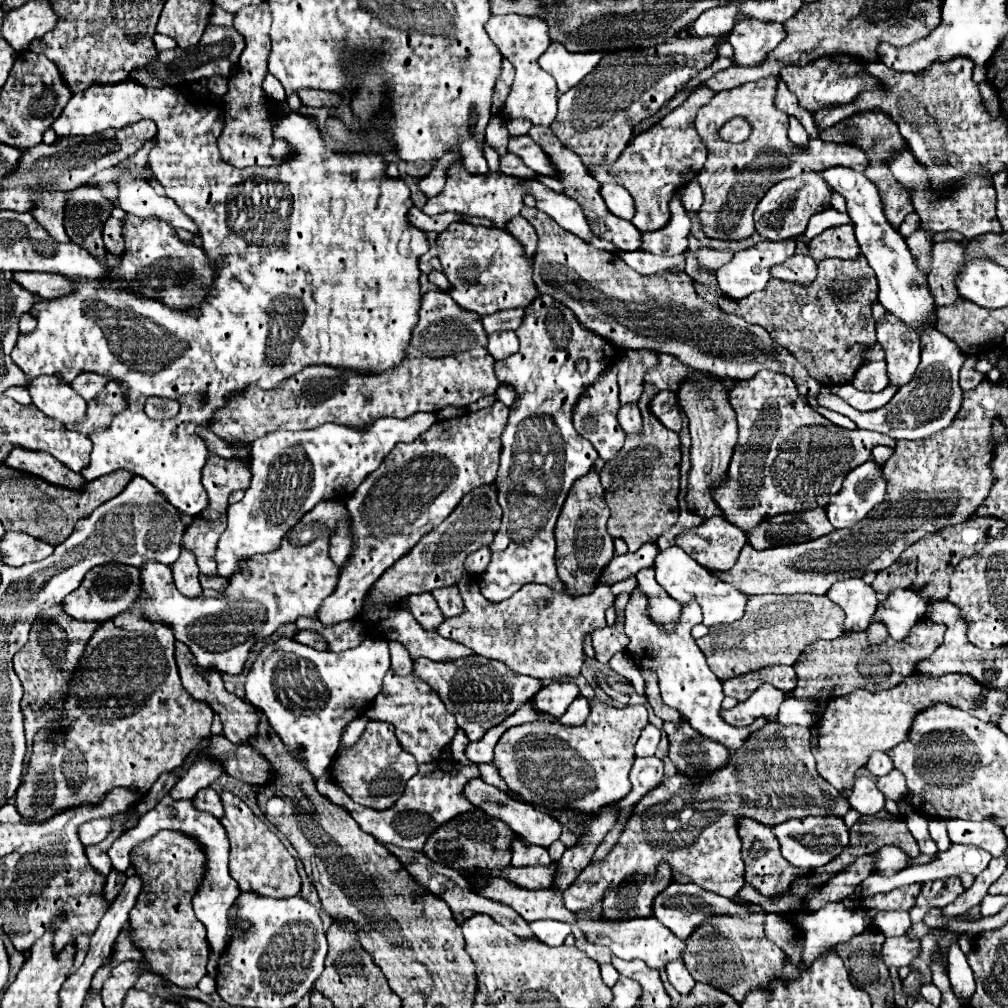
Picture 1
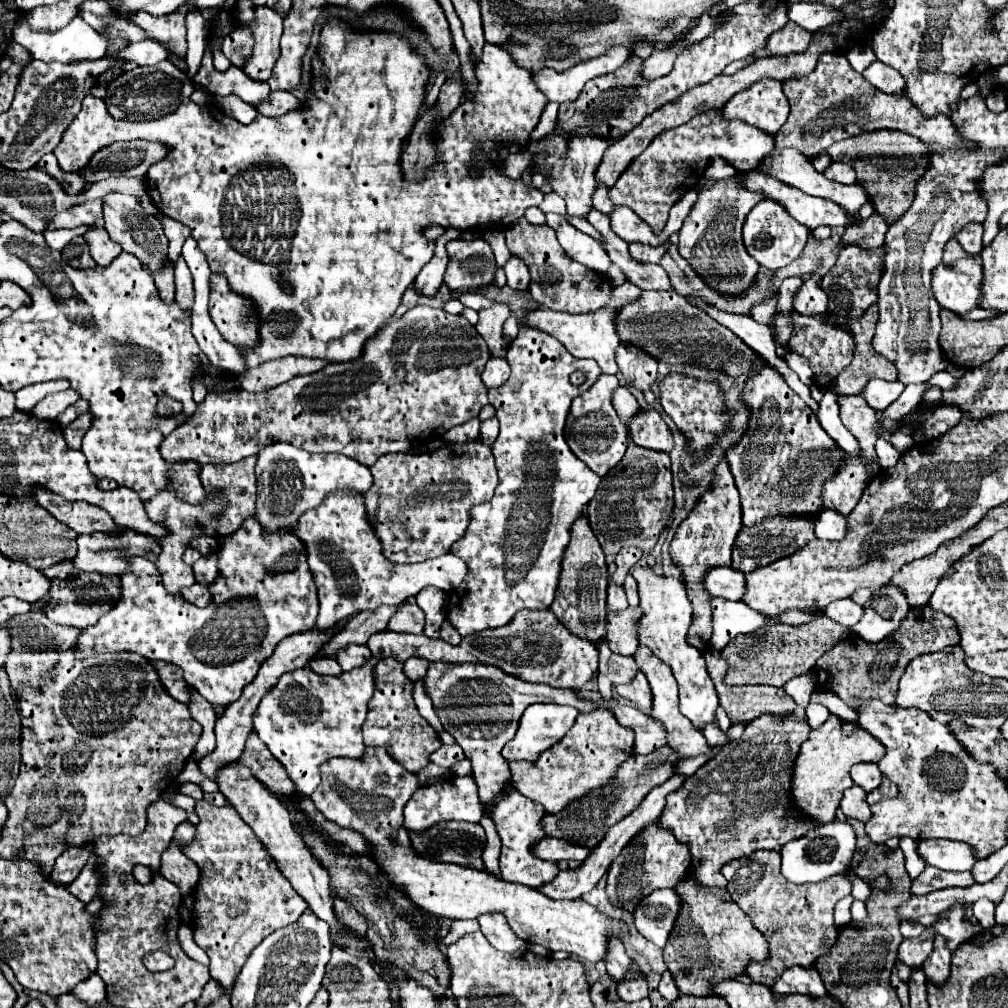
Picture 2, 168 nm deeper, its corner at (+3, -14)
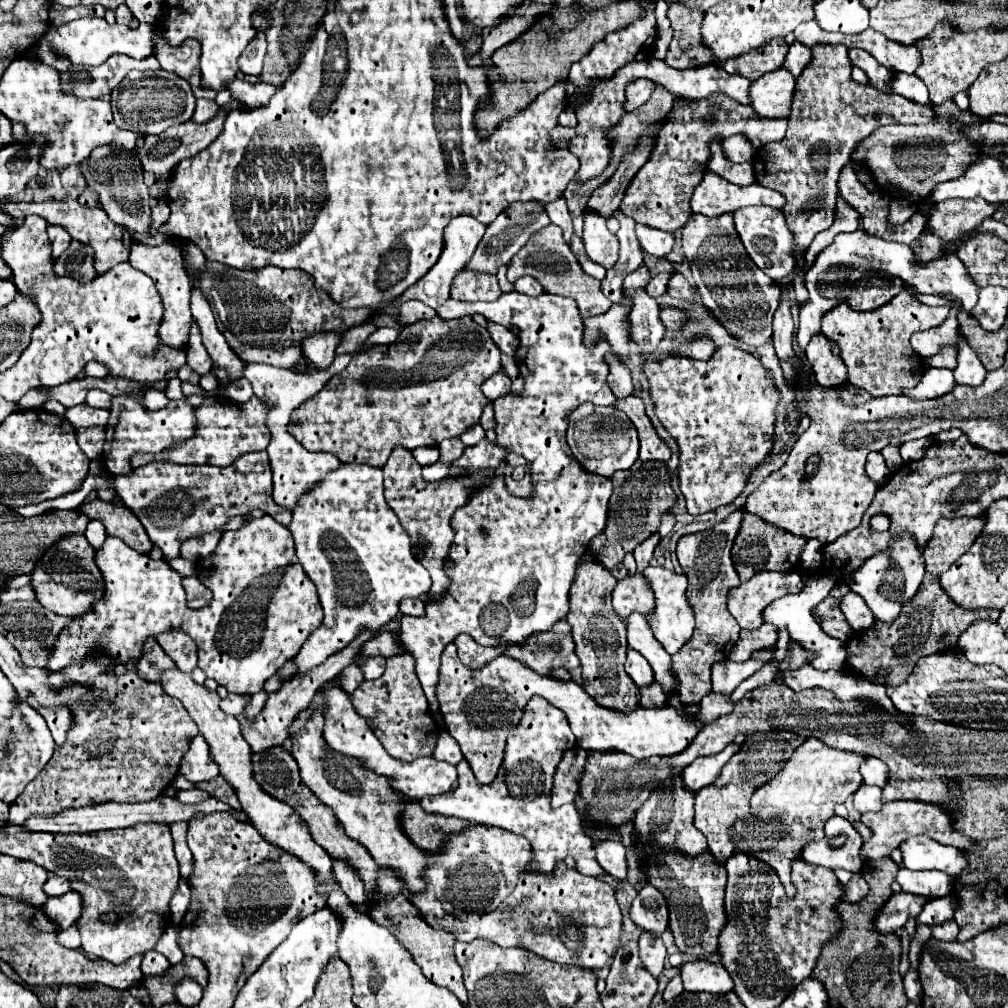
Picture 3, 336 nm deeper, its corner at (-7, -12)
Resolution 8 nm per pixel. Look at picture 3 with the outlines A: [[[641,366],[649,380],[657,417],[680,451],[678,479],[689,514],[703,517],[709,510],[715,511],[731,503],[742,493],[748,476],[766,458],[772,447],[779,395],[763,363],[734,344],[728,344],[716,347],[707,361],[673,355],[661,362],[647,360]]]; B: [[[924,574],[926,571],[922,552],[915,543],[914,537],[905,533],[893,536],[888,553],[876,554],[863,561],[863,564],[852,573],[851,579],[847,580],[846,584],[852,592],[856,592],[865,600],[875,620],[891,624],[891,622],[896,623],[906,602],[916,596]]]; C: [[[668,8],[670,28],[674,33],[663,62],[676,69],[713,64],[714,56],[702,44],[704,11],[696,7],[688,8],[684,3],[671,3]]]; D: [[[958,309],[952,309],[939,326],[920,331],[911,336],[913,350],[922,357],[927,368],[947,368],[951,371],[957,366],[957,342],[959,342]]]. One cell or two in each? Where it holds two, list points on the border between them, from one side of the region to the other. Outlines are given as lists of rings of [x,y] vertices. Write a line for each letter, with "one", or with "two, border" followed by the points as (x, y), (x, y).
A: one
B: one
C: one
D: two, border (955, 347), (945, 345), (937, 353), (928, 355), (923, 360)

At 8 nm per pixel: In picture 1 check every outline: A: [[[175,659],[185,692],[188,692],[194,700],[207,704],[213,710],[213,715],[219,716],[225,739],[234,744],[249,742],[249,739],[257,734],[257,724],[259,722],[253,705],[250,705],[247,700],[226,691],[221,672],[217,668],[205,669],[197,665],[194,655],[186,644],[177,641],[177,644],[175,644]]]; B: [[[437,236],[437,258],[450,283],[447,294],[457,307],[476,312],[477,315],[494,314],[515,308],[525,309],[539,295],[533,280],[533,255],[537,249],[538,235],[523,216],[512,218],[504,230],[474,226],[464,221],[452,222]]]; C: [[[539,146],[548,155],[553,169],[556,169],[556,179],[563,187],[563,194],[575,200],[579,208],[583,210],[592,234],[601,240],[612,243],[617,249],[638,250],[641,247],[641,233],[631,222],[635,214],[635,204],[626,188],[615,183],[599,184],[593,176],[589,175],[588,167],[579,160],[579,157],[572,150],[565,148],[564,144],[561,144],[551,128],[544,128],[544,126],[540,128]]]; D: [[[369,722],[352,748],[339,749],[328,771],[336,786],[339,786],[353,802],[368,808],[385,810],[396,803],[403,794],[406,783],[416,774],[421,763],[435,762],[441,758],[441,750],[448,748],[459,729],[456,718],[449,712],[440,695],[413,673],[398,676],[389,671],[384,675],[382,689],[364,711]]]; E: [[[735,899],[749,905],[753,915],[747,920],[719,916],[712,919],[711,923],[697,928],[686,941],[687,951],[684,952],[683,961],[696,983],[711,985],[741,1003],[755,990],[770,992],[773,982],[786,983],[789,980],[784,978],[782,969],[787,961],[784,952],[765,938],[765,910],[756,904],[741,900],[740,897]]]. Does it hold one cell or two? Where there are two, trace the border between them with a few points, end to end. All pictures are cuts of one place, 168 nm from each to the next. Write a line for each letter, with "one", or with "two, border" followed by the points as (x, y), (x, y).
A: one
B: two, border (507, 229), (523, 246), (524, 251), (532, 257)
C: two, border (601, 185), (598, 191), (604, 205), (614, 215), (630, 221)
D: two, border (369, 720), (379, 719), (387, 721), (394, 728), (395, 736), (400, 746), (419, 764)
E: one

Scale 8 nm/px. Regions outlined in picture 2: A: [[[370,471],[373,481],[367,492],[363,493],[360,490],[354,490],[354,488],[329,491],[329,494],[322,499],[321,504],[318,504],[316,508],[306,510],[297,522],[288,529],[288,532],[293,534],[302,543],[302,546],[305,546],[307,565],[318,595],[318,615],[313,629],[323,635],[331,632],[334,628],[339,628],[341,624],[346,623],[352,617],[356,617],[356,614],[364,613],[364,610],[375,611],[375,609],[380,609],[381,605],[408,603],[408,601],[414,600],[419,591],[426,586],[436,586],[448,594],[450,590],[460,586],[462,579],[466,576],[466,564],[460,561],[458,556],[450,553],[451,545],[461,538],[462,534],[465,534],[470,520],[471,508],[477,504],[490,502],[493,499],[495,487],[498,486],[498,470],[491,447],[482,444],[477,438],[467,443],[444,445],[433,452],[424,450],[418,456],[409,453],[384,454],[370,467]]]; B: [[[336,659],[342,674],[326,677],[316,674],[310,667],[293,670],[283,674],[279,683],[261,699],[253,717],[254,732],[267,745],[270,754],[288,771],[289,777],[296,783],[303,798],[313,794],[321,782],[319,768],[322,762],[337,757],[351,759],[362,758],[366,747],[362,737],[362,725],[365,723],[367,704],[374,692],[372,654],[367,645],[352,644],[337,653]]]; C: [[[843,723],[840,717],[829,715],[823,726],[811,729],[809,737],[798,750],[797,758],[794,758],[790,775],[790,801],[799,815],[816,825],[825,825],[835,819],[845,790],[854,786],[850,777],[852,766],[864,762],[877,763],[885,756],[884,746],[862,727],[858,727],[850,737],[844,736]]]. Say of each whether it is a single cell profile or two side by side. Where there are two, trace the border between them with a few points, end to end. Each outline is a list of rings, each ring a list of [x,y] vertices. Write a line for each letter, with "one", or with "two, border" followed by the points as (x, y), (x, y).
A: two, border (364, 493), (368, 521), (381, 542), (383, 554), (390, 561), (417, 563), (449, 553)
B: two, border (372, 661), (369, 660), (360, 666), (344, 671)
C: one

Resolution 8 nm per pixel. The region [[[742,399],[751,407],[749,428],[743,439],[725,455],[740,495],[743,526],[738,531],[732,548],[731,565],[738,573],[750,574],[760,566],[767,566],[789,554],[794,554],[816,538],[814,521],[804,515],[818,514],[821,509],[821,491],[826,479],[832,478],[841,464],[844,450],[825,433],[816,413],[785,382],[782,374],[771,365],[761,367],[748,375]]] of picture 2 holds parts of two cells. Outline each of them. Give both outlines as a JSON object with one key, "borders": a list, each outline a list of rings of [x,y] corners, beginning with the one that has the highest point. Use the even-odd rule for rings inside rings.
{"borders":[[[[771,365],[761,367],[754,374],[748,375],[742,399],[751,407],[749,428],[743,439],[727,452],[725,459],[740,495],[744,526],[778,515],[802,517],[818,514],[821,509],[822,487],[841,464],[845,456],[844,450],[825,433],[810,405],[790,388],[782,374]]],[[[773,516],[764,518],[753,525],[742,526],[732,548],[731,565],[738,573],[750,574],[760,566],[767,566],[789,554],[794,554],[816,538],[814,534],[814,521],[804,517]]]]}

